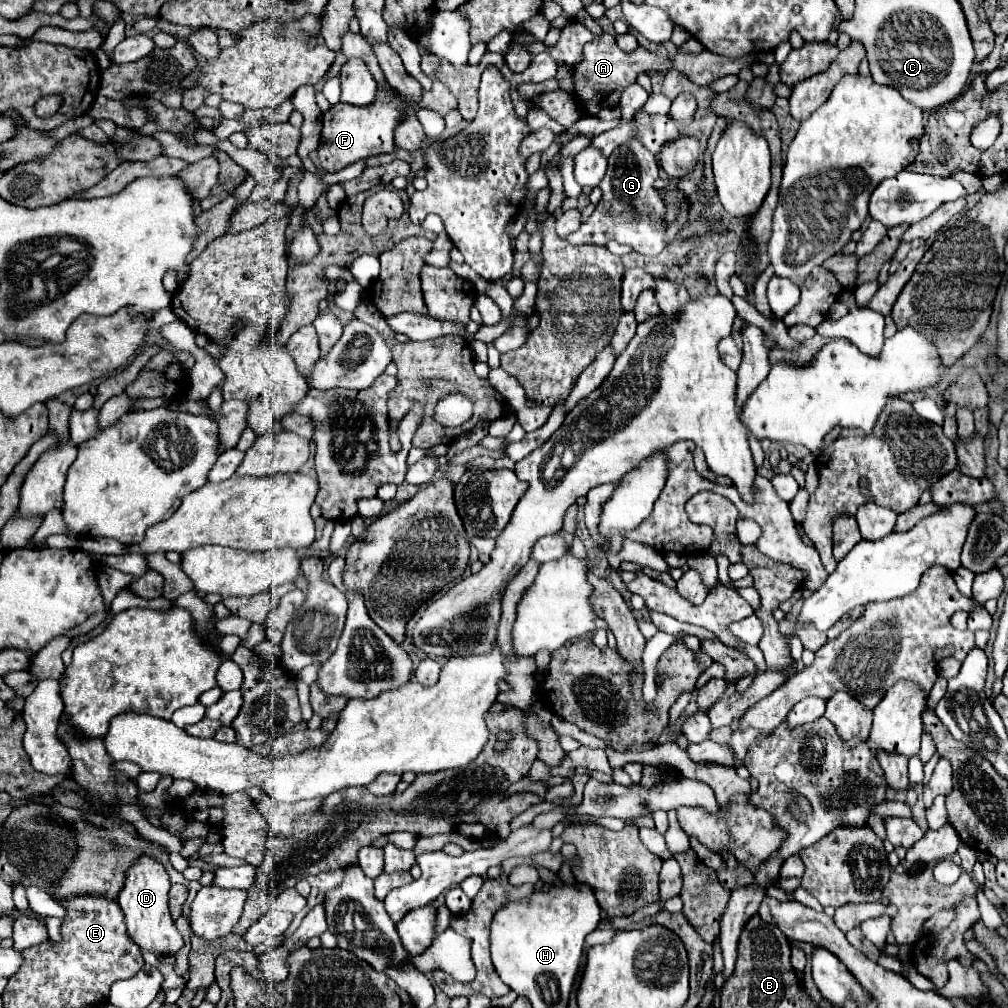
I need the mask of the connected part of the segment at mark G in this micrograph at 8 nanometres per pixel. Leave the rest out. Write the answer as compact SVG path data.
M630 138L622 146L618 146L608 158L608 170L598 188L604 192L604 198L598 202L588 220L570 236L566 242L570 244L594 244L608 246L608 242L616 240L620 244L628 244L634 252L644 256L658 256L664 248L664 202L652 186L658 178L658 160L656 156L638 142L638 138Z

